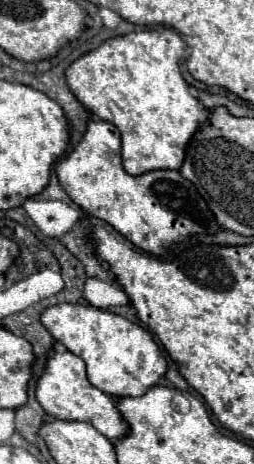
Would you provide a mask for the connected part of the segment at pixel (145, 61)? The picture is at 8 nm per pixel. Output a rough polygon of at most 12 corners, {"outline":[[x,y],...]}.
{"outline":[[171,29],[105,41],[65,71],[121,133],[123,169],[179,171],[209,111]]}

